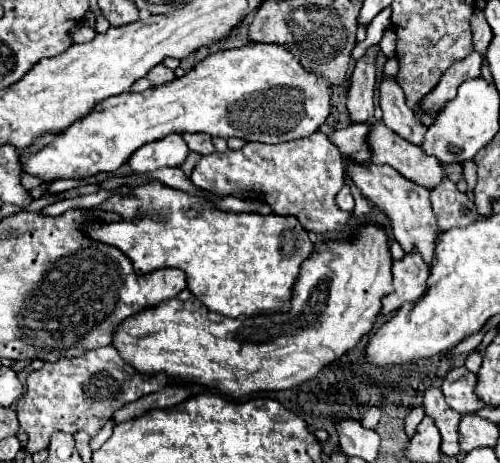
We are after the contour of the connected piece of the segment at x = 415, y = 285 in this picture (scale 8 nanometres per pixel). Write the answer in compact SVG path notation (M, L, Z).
M405 254L401 262L393 262L393 294L383 298L383 314L391 314L405 302L415 302L425 294L429 268L419 254Z

